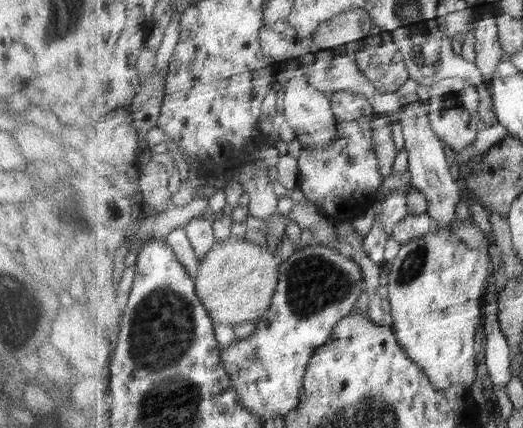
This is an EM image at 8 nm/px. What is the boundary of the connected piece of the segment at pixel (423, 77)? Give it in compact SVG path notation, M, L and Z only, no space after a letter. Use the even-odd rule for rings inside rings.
M437 18L400 27L400 29L396 29L391 34L404 57L406 67L410 71L412 79L415 79L422 85L426 85L427 88L432 87L434 83L438 83L442 79L450 79L450 77L468 79L470 83L474 83L478 87L478 91L481 93L481 109L478 114L480 115L482 125L492 126L497 123L498 119L494 109L493 95L490 94L488 86L484 84L482 72L480 72L479 67L475 63L464 60L462 55L456 55L452 51L453 39L440 29Z

